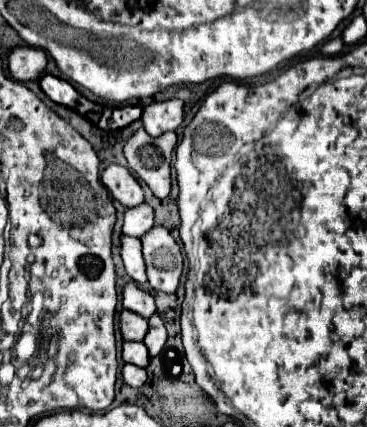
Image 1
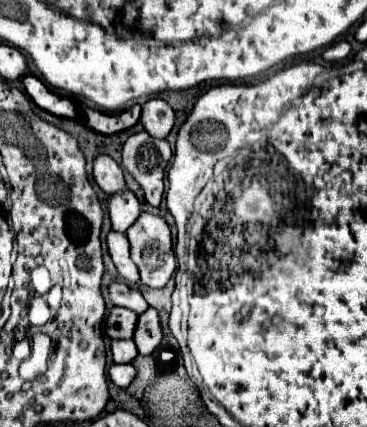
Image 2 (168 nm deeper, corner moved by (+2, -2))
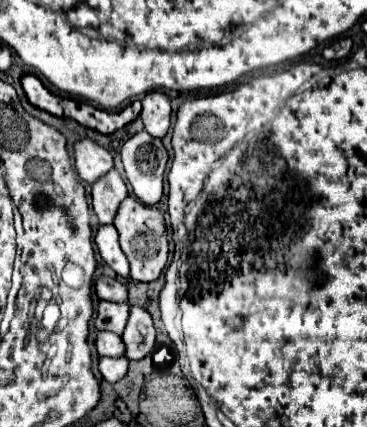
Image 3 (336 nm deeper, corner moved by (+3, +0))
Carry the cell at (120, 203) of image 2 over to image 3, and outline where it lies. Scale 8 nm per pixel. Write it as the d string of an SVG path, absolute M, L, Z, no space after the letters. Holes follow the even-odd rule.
M113 168L91 186L91 204L101 224L111 224L121 200L127 196L127 186L119 172Z

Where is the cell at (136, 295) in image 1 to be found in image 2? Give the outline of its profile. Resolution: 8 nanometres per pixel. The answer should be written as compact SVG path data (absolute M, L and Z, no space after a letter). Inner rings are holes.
M112 282L110 284L110 300L114 306L130 308L136 314L142 314L148 310L148 302L144 300L144 296L136 288L130 288L124 282Z

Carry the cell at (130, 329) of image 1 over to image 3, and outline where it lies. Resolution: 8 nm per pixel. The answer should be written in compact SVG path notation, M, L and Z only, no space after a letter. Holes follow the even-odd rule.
M99 302L97 314L95 314L95 328L121 334L127 324L127 318L129 318L129 304Z

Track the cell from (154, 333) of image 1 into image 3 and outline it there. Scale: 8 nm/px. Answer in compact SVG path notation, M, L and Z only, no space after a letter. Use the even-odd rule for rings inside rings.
M131 306L131 314L121 334L125 342L125 358L127 360L141 360L145 358L155 346L155 326L151 314L141 306Z

